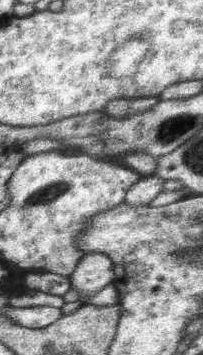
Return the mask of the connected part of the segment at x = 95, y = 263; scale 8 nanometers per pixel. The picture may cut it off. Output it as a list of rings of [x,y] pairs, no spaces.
[[[102,252],[85,253],[80,258],[70,276],[70,282],[81,294],[79,300],[83,305],[87,305],[84,302],[90,299],[90,296],[112,283],[113,267],[111,257]]]

